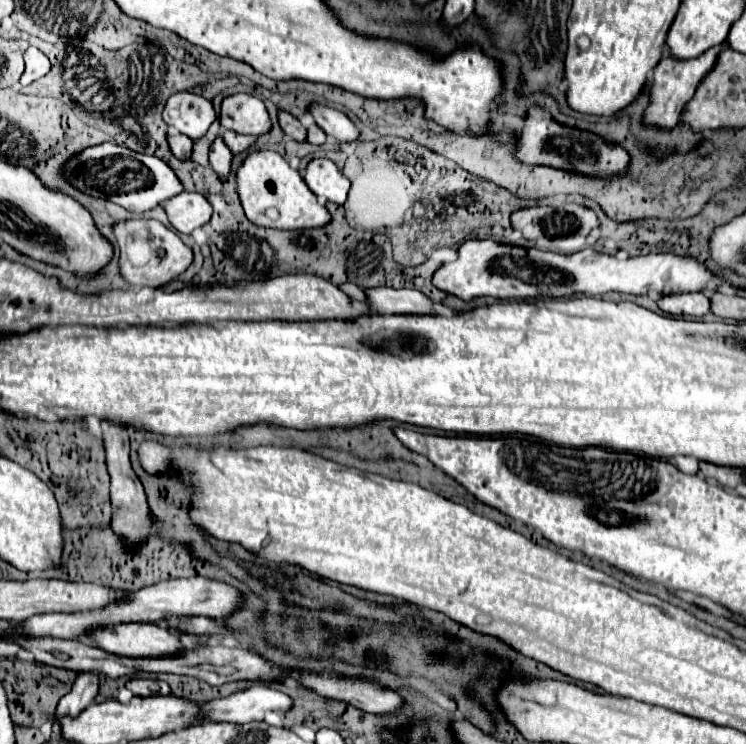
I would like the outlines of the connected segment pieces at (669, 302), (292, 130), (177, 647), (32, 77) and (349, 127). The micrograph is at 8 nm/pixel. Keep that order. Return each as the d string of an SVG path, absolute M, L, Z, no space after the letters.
M675 293L675 295L663 295L657 301L659 309L669 315L691 315L691 317L703 317L709 313L709 297L705 293Z
M279 109L279 113L277 113L277 117L279 117L279 125L281 125L281 129L283 129L283 133L285 133L287 137L291 137L291 139L295 139L295 141L305 141L307 131L305 131L305 127L301 125L301 121L299 121L297 117L293 117L291 113L281 111L281 109Z
M123 623L115 627L95 629L91 633L93 639L97 639L97 647L101 647L107 653L121 655L121 657L175 657L175 653L183 653L185 645L165 627L165 625L141 625L141 623Z
M29 47L25 51L25 71L21 75L21 85L29 85L37 79L41 79L43 75L47 75L51 71L51 63L49 59L35 47Z
M321 103L309 105L307 111L313 115L315 123L327 135L333 135L339 143L351 143L351 141L357 139L359 131L357 131L357 127L353 125L353 121L345 113L341 113L337 109L331 109L331 107L325 107Z

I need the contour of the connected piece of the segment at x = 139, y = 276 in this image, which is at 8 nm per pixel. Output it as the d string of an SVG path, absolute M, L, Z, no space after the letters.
M131 219L131 221L115 225L113 231L115 231L117 243L121 247L121 259L119 259L121 275L133 289L165 285L173 277L183 273L193 261L191 247L187 247L177 237L175 231L167 229L165 225L161 225L155 219Z

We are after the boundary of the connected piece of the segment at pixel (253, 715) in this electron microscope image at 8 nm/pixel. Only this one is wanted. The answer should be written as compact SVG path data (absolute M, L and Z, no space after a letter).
M255 683L249 689L237 691L233 695L213 699L203 703L209 709L211 723L249 723L263 721L267 711L287 711L291 707L291 697L281 691L271 689L265 683Z

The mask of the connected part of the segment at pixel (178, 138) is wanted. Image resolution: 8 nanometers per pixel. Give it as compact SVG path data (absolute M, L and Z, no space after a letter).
M181 133L177 135L169 135L169 149L177 159L189 159L191 157L191 149L193 149L193 141L189 137L183 137Z

